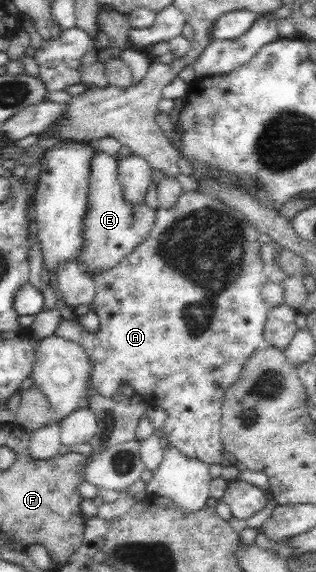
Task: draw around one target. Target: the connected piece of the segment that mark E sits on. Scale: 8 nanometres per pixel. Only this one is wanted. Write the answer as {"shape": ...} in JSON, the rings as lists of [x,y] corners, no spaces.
{"shape":[[[97,150],[90,159],[90,172],[88,208],[83,228],[85,245],[79,263],[92,275],[96,270],[116,265],[120,258],[132,251],[132,248],[136,248],[136,245],[140,245],[154,227],[156,211],[147,208],[137,209],[124,202],[116,157]]]}

